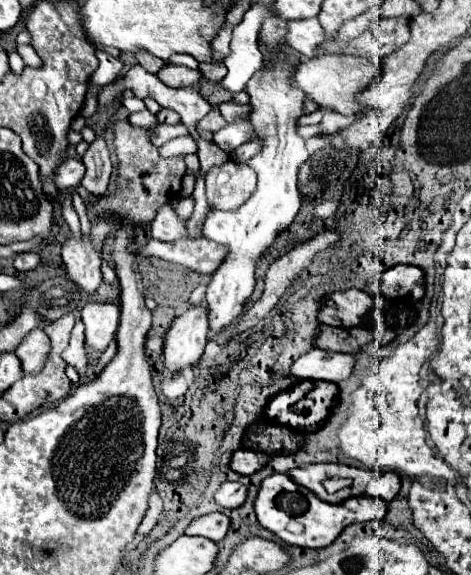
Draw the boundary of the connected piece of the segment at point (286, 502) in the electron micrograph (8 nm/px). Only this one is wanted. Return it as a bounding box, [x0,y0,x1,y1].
[255,474,387,548]

